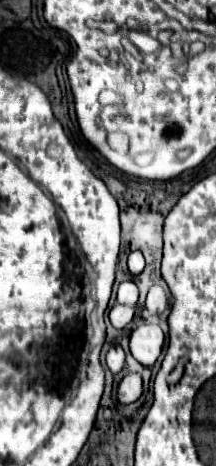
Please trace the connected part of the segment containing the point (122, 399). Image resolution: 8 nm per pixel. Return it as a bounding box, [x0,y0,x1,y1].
[117,374,143,404]

